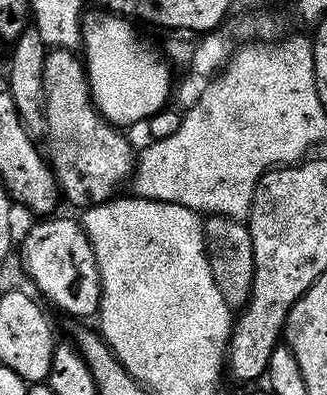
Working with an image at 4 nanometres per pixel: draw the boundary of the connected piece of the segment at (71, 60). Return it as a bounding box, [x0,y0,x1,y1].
[43,48,136,211]

